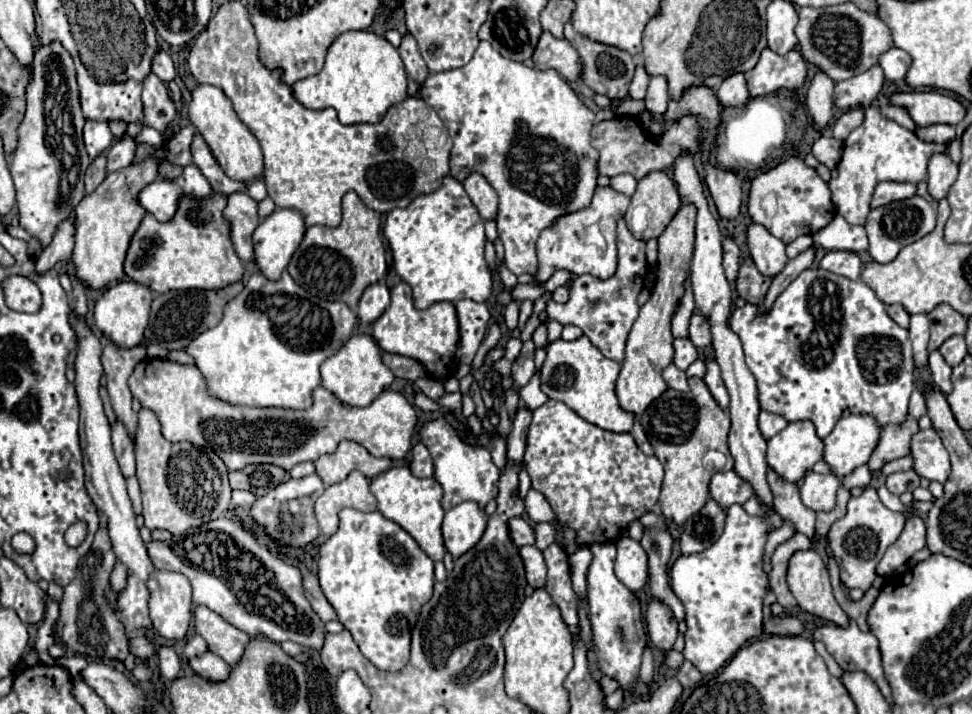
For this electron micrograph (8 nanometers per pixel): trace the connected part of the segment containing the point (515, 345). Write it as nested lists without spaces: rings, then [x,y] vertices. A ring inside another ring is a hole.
[[[510,338],[509,341],[505,344],[505,357],[509,361],[514,362],[516,358],[520,355],[523,343],[519,338]]]

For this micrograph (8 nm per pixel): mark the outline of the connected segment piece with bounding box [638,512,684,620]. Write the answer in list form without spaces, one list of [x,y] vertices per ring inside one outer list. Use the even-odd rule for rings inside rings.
[[[646,512],[638,520],[644,528],[644,536],[642,536],[640,544],[642,544],[644,552],[648,554],[650,590],[652,590],[654,598],[658,598],[660,602],[670,606],[676,620],[684,620],[684,606],[672,592],[672,588],[668,584],[668,574],[666,574],[666,566],[668,566],[668,560],[672,554],[672,536],[668,532],[666,518],[664,518],[664,514]]]

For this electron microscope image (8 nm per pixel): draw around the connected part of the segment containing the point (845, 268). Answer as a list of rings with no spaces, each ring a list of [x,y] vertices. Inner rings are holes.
[[[832,250],[832,252],[824,254],[824,258],[820,260],[820,266],[830,272],[836,272],[840,276],[846,276],[850,280],[858,280],[860,272],[864,268],[864,262],[860,260],[860,256],[856,252]]]

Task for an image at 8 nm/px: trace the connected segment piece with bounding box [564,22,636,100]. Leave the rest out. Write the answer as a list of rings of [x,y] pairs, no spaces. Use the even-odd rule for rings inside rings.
[[[568,22],[564,26],[564,38],[578,50],[580,54],[580,60],[582,60],[582,80],[586,86],[590,86],[596,94],[604,94],[608,96],[610,100],[622,100],[628,96],[628,86],[632,82],[632,76],[634,76],[634,62],[632,62],[632,56],[620,48],[614,48],[614,46],[606,46],[606,44],[600,44],[600,42],[594,42],[590,40],[588,36],[582,36],[578,34],[572,24]],[[602,56],[602,62],[598,62],[598,58]]]

